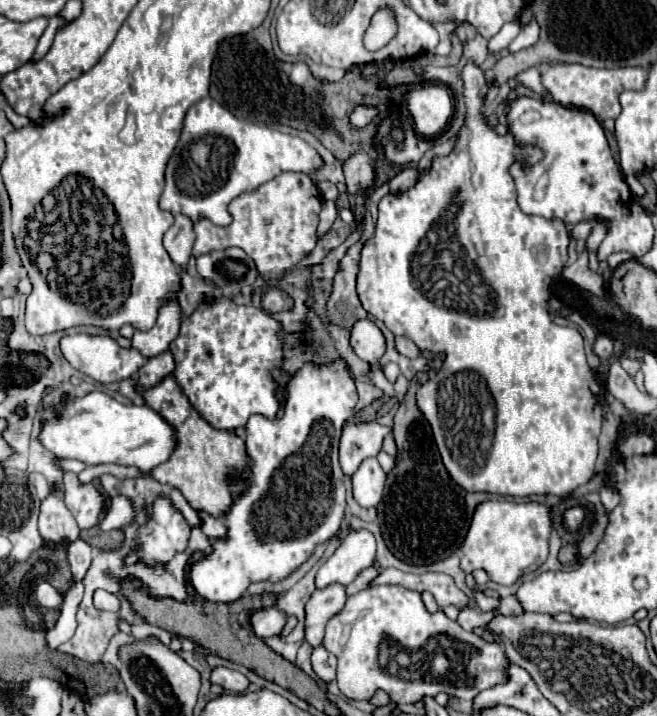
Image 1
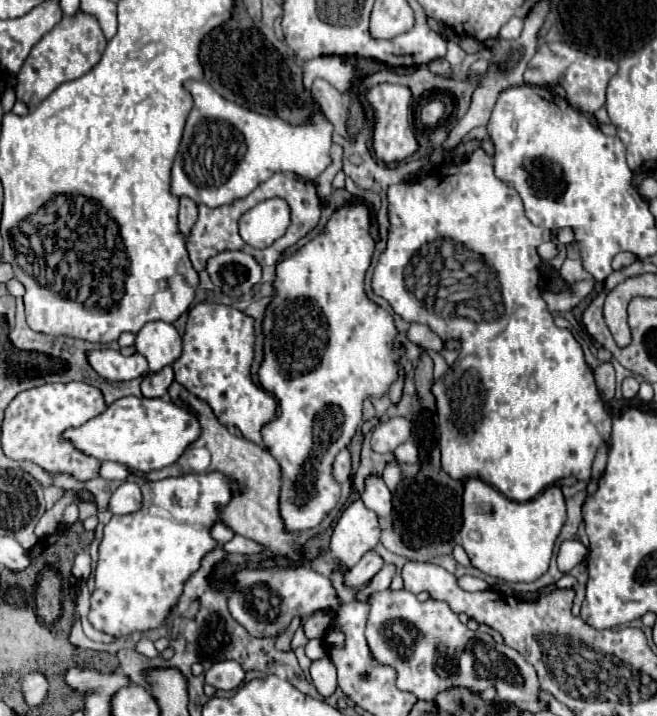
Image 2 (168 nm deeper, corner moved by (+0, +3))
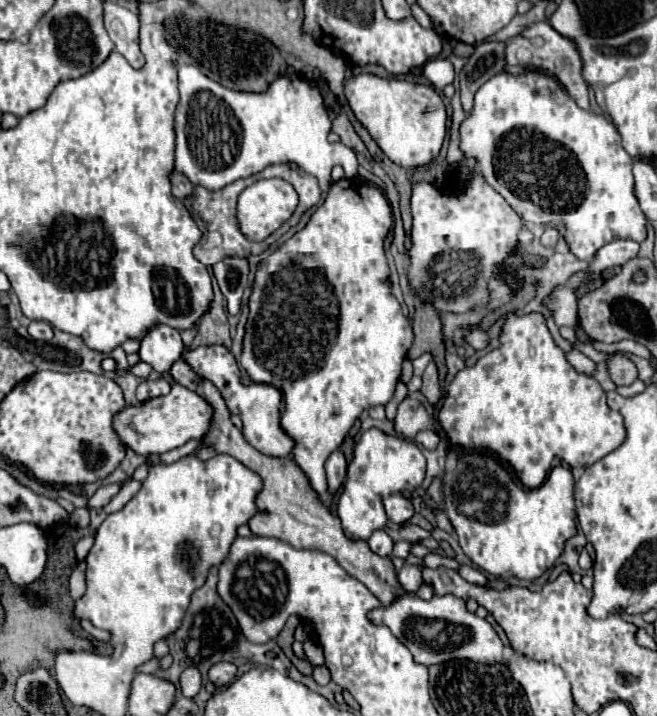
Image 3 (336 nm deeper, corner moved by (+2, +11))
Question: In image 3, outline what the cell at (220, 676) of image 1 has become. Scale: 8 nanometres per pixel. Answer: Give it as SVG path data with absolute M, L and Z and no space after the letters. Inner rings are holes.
M217 663L213 665L213 669L209 669L209 681L219 689L229 685L235 679L237 667L233 663Z

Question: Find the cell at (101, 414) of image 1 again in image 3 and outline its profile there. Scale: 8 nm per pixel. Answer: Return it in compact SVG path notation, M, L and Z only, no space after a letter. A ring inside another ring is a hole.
M175 383L171 387L171 393L165 397L149 399L147 403L135 407L125 407L121 413L117 413L113 427L117 429L117 435L129 449L147 457L153 453L161 455L169 449L181 447L189 439L201 439L209 431L211 417L213 417L213 407L207 403L205 397Z

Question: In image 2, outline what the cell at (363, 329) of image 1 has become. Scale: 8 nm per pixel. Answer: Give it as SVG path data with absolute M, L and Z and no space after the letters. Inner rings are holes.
M349 203L349 205L343 205L341 209L337 209L333 213L333 217L329 219L325 231L321 235L317 235L311 243L303 245L299 251L295 251L291 255L291 259L285 259L277 265L277 279L275 279L275 297L271 301L271 305L267 307L265 311L265 321L263 321L263 331L265 331L265 361L259 369L259 381L261 381L261 387L265 391L269 391L277 401L279 401L279 409L281 409L281 415L273 421L269 421L267 425L263 425L261 429L261 435L263 435L263 443L267 447L267 451L275 457L275 461L279 463L281 467L281 493L279 493L279 513L281 513L281 521L285 525L285 531L295 535L295 533L303 533L303 531L309 531L313 527L317 527L333 509L335 505L339 503L339 497L341 497L341 485L335 481L333 477L333 461L337 457L337 453L349 445L351 437L355 435L355 431L359 429L361 425L361 409L363 409L363 399L365 397L381 397L387 393L389 385L397 379L397 365L395 365L395 359L399 357L399 349L395 349L393 341L395 341L395 335L397 335L397 329L395 329L395 323L393 323L393 317L383 311L381 307L377 307L375 303L371 303L367 297L365 297L365 291L363 291L363 277L365 277L365 271L371 263L371 255L373 255L373 239L369 235L369 221L371 221L371 215L369 215L369 207L365 203Z

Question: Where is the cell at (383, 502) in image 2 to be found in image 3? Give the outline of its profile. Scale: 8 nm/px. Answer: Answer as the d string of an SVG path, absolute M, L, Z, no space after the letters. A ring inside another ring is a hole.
M391 495L391 497L383 499L383 503L385 503L385 511L389 515L389 521L393 521L397 525L405 525L415 515L415 509L413 509L411 501L405 499L405 497Z

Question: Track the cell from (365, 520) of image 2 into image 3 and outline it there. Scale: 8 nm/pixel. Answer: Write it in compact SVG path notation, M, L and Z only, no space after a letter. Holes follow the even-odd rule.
M375 427L367 429L355 445L353 459L347 465L347 477L337 505L345 533L353 539L369 539L375 529L383 529L387 523L383 497L401 495L401 491L415 491L423 477L425 457L413 441L399 439Z

